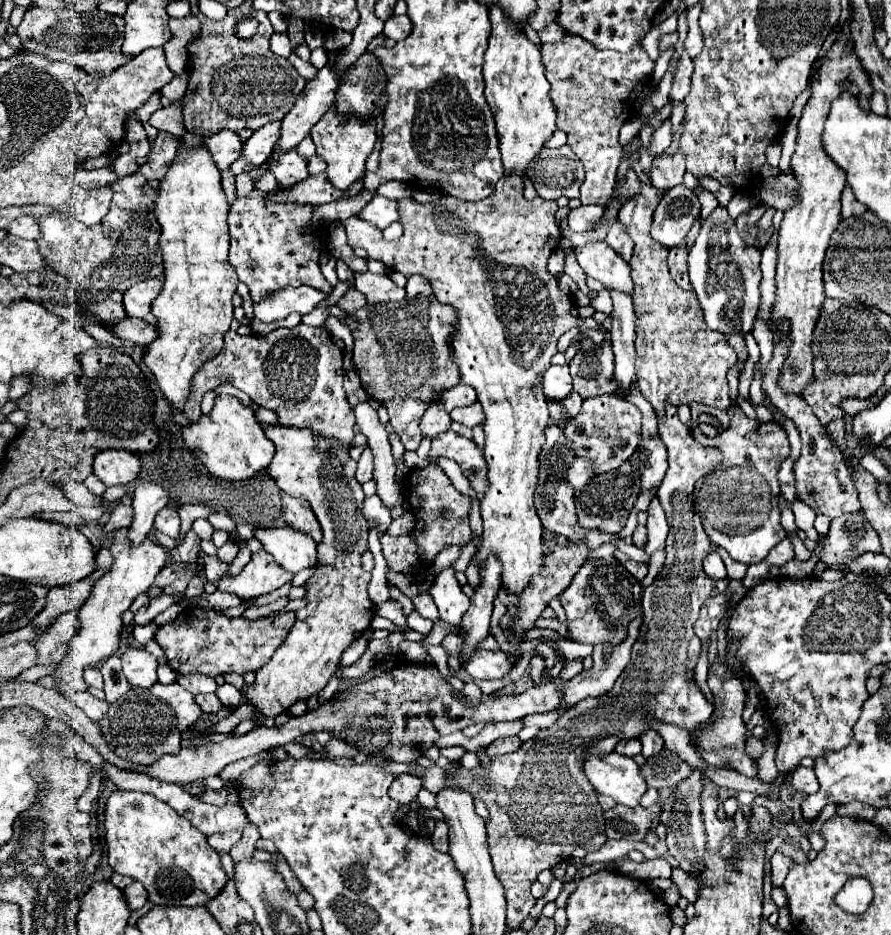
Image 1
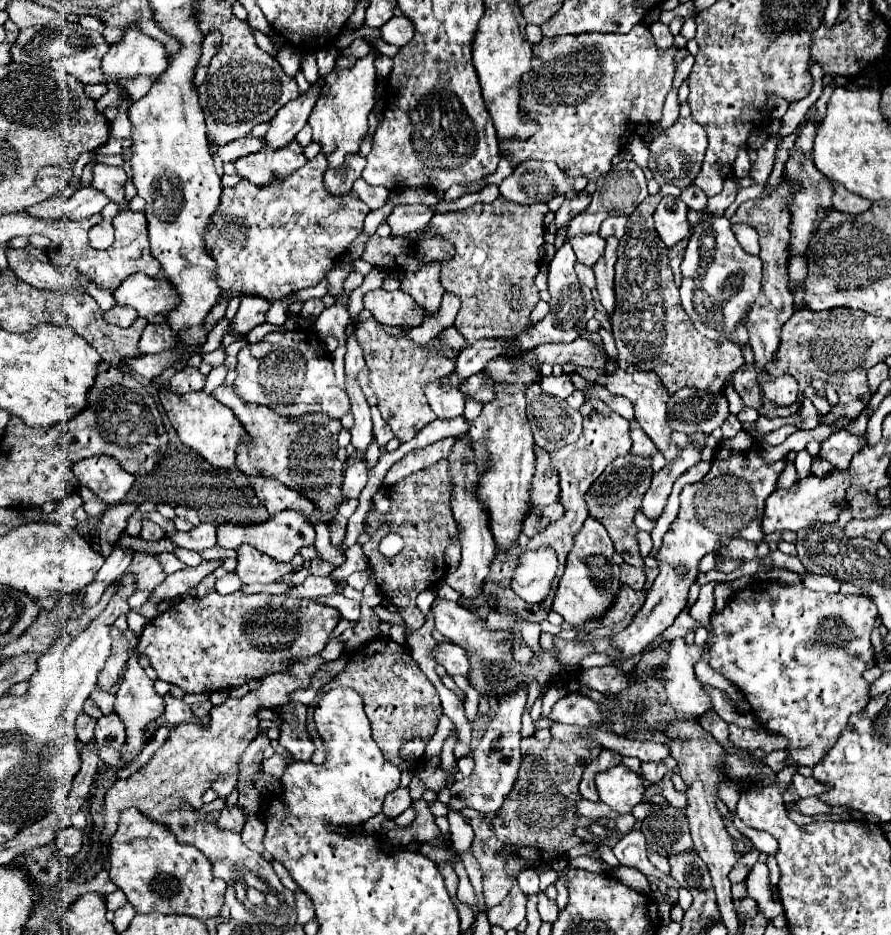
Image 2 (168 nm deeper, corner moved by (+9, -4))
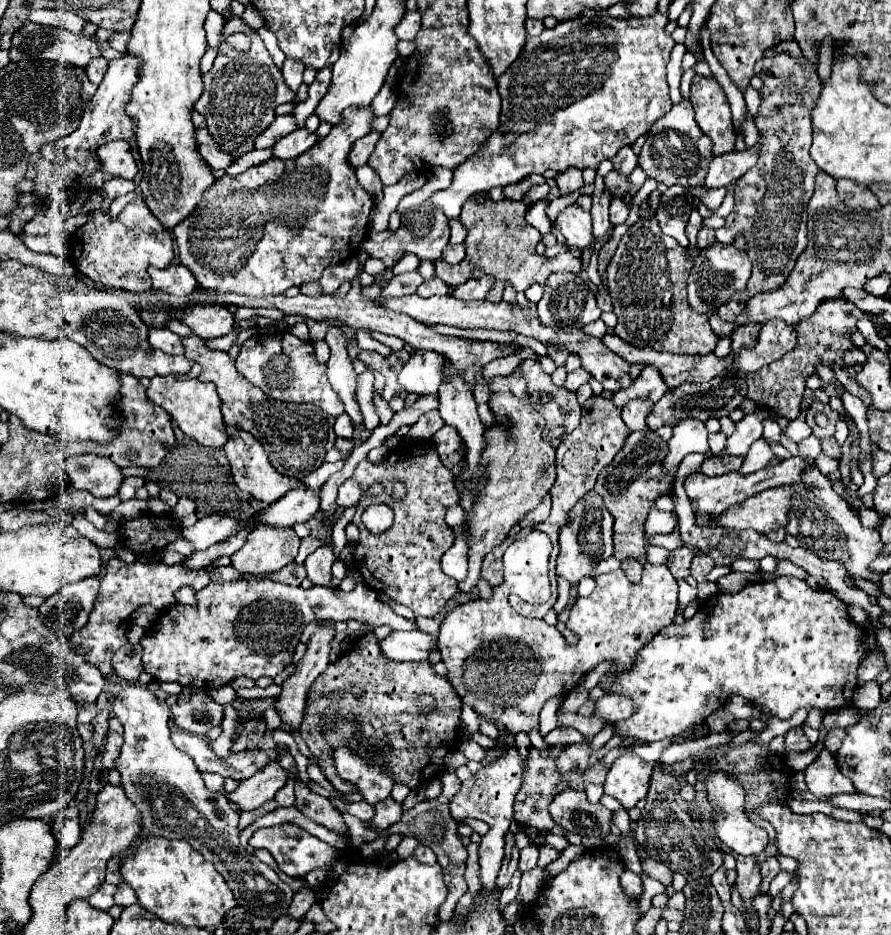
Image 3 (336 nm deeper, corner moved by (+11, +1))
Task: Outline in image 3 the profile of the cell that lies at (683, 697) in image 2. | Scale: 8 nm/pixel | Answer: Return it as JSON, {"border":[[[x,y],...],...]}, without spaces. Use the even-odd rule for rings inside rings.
{"border":[[[777,577],[773,581],[757,581],[757,583],[749,583],[747,587],[743,587],[739,593],[717,593],[715,597],[709,597],[697,611],[697,615],[693,619],[687,619],[683,625],[671,623],[667,627],[663,627],[635,657],[635,663],[631,669],[621,671],[613,677],[613,681],[609,681],[609,685],[605,685],[605,693],[611,695],[619,695],[619,697],[627,697],[631,699],[635,711],[629,719],[615,723],[615,729],[619,735],[623,737],[637,737],[641,741],[661,741],[661,739],[669,739],[675,737],[679,733],[685,733],[689,727],[705,723],[705,719],[719,709],[727,697],[731,695],[741,695],[745,697],[751,705],[759,707],[759,709],[767,709],[773,717],[777,719],[791,719],[791,715],[797,709],[807,709],[811,711],[813,707],[817,707],[819,711],[831,711],[831,709],[841,709],[841,707],[849,707],[853,703],[853,691],[857,687],[857,667],[861,663],[861,659],[865,657],[865,631],[853,623],[853,619],[847,613],[847,605],[843,601],[839,601],[831,591],[817,591],[811,589],[805,581],[795,579],[795,577]]]}

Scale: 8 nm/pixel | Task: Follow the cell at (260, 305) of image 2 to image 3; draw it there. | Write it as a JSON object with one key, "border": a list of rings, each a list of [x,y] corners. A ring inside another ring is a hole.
{"border":[[[195,305],[181,315],[181,321],[187,323],[195,335],[203,339],[215,339],[231,333],[231,311],[221,305]]]}

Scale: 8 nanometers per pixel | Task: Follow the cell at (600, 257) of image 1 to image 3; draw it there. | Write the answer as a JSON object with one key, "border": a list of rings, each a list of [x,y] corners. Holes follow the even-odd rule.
{"border":[[[569,205],[563,209],[557,217],[557,227],[563,233],[567,245],[585,249],[593,243],[593,233],[591,233],[591,215],[577,205]]]}

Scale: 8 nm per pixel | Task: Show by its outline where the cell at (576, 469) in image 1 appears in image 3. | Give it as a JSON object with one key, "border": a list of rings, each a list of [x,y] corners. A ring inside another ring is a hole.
{"border":[[[493,377],[491,383],[491,409],[497,419],[513,419],[513,429],[505,439],[501,425],[495,425],[487,431],[487,461],[491,461],[487,489],[483,497],[475,501],[473,513],[469,517],[469,573],[465,581],[459,583],[459,591],[473,591],[481,579],[481,561],[495,547],[501,545],[509,531],[531,511],[543,497],[549,495],[551,485],[555,483],[555,449],[542,438],[543,419],[535,415],[527,385],[521,377]]]}

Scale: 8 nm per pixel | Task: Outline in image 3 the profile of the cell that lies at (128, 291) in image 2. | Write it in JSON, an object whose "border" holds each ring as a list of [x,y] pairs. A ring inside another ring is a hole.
{"border":[[[169,265],[165,269],[149,267],[147,273],[153,279],[153,289],[169,295],[185,297],[185,295],[191,295],[193,289],[197,287],[193,273],[185,265]]]}

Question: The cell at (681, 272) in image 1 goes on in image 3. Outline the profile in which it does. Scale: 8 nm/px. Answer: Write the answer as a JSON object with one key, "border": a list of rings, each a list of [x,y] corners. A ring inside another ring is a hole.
{"border":[[[693,209],[691,217],[689,217],[689,223],[687,223],[687,237],[689,237],[689,247],[687,247],[687,249],[697,247],[697,241],[695,241],[695,239],[697,239],[697,231],[701,229],[701,223],[703,223],[703,219],[701,219],[699,211]]]}

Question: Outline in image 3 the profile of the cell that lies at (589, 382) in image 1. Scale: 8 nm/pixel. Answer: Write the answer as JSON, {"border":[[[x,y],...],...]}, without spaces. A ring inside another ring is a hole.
{"border":[[[643,369],[643,375],[635,379],[635,385],[617,391],[611,397],[611,401],[617,407],[623,407],[623,405],[627,405],[627,401],[633,401],[633,399],[647,399],[647,401],[653,401],[655,403],[655,401],[659,401],[659,397],[667,389],[669,387],[663,383],[663,379],[659,377],[659,371],[657,369]]]}

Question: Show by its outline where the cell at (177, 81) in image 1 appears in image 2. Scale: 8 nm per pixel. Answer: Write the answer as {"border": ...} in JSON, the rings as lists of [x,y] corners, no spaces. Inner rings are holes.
{"border":[[[217,30],[209,32],[203,40],[203,54],[199,58],[199,66],[207,66],[211,62],[211,58],[217,54],[219,46],[221,46],[221,32],[217,32]]]}

